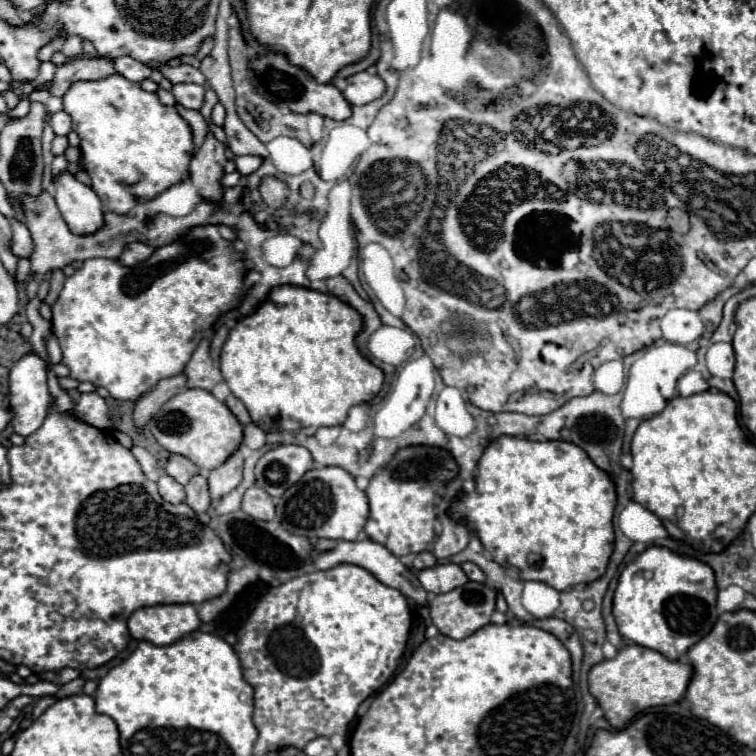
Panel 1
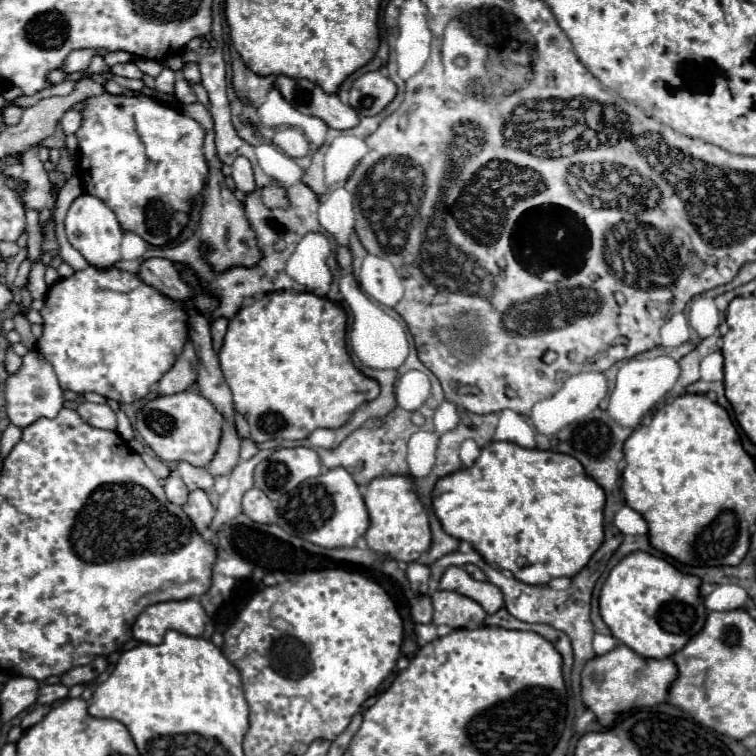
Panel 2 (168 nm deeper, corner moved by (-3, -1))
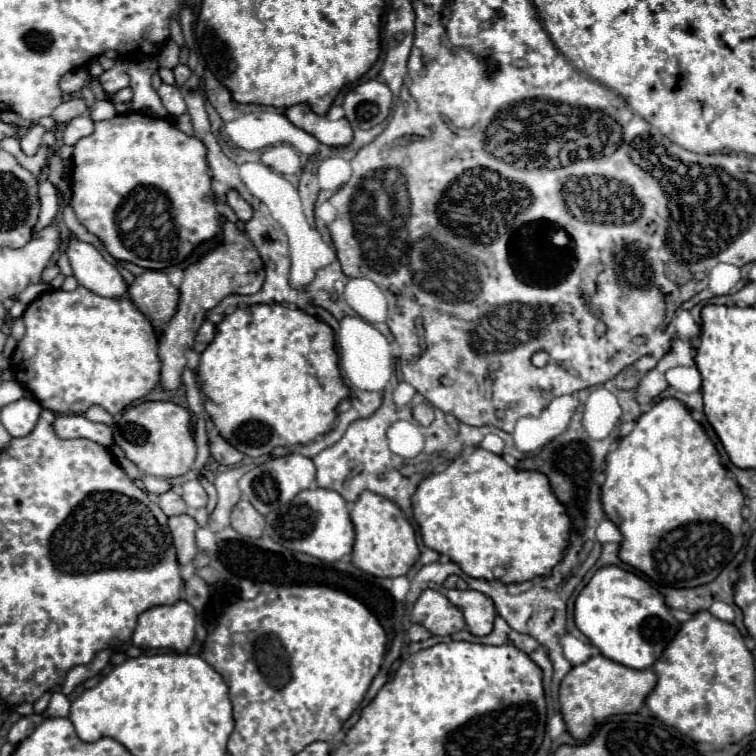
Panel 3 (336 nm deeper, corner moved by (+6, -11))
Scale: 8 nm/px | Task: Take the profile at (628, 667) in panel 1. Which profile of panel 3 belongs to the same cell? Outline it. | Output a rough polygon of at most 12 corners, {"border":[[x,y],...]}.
{"border":[[604,655],[562,679],[560,711],[584,741],[606,717],[636,713],[656,685]]}

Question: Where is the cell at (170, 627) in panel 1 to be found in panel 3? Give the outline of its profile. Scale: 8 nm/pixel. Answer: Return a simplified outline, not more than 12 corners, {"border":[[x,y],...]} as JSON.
{"border":[[186,601],[138,617],[132,643],[184,653],[196,611]]}

